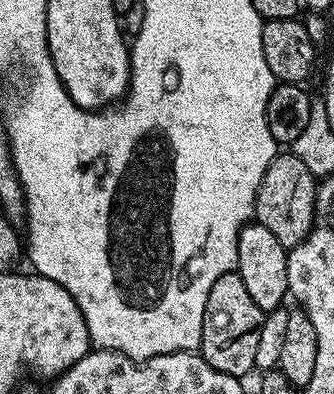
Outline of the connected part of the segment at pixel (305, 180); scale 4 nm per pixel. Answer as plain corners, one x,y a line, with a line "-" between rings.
292,152
276,153
269,164
255,197
254,221
260,222
281,244
293,247
310,236
315,225
317,177

